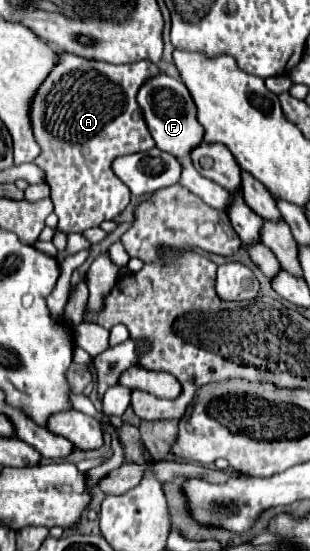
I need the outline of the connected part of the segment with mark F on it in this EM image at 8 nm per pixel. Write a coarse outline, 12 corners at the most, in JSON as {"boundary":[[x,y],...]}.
{"boundary":[[166,74],[138,92],[160,150],[186,158],[202,144],[196,104]]}

